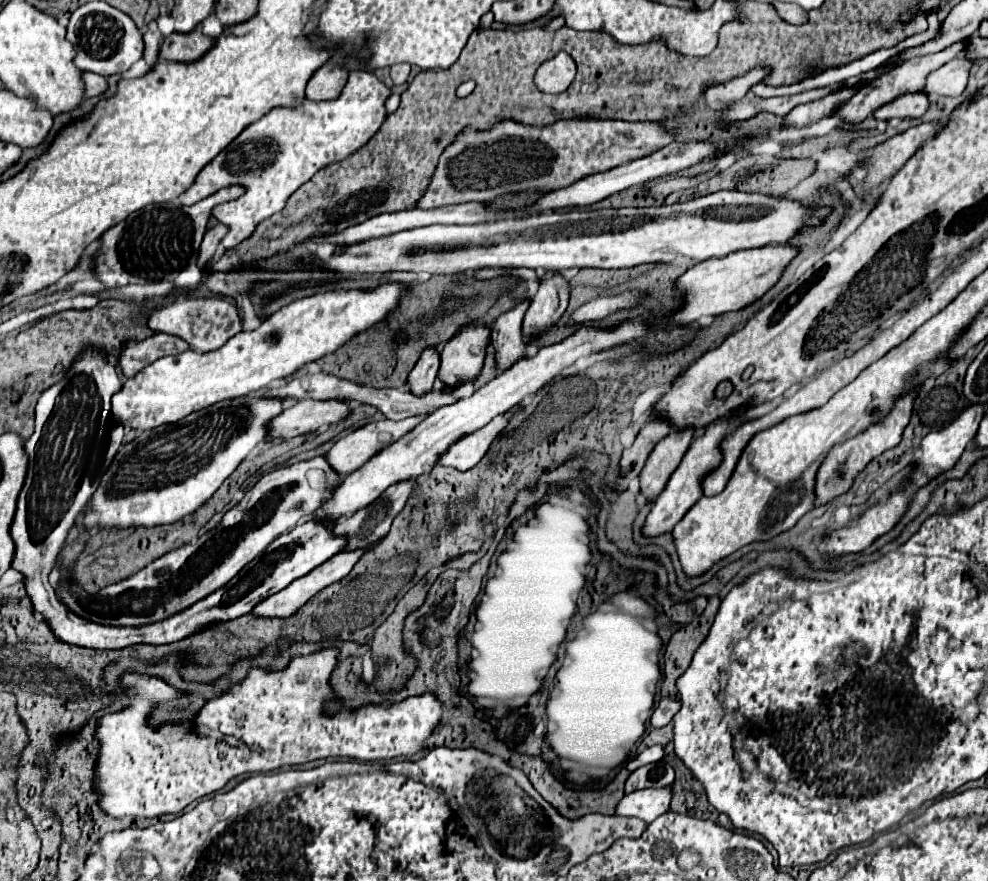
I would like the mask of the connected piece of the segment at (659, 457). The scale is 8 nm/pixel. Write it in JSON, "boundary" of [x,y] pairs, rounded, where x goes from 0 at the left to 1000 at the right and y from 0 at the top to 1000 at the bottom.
{"boundary":[[[700,488],[678,490],[664,504],[648,538],[648,561],[654,565],[654,570],[662,570],[664,563],[672,556],[676,543],[680,540],[690,518],[694,515],[700,495],[702,495]]]}

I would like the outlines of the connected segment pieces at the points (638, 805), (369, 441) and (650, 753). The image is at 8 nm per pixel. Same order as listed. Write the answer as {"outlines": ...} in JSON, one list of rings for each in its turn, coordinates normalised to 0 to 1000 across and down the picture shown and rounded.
{"outlines":[[[[680,892],[644,897],[640,901],[634,901],[628,908],[623,924],[626,926],[644,926],[658,935],[666,926],[670,926],[674,919],[678,919],[678,906],[680,906]]],[[[419,472],[405,479],[397,477],[385,477],[385,479],[372,479],[370,484],[354,490],[352,495],[344,497],[328,518],[334,527],[334,531],[342,538],[354,538],[354,533],[360,533],[368,524],[372,524],[383,511],[395,506],[403,497],[407,497],[413,488],[417,488],[423,479],[427,479],[431,472]]],[[[658,847],[658,849],[654,849],[650,856],[646,856],[642,863],[638,863],[636,865],[636,874],[638,876],[642,876],[642,874],[646,874],[648,869],[654,869],[654,867],[658,867],[658,865],[666,865],[666,863],[670,863],[672,860],[672,849],[670,847]]]]}

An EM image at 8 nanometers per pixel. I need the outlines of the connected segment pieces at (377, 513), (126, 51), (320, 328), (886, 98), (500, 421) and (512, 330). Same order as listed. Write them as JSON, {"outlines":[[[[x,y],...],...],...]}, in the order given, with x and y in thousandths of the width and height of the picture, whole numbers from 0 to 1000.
{"outlines":[[[[411,545],[395,552],[381,570],[362,579],[354,588],[344,590],[338,597],[340,606],[350,606],[350,624],[366,624],[366,620],[374,620],[374,615],[385,615],[399,590],[399,586],[409,577],[413,563],[419,556],[419,547]]],[[[89,2],[81,7],[71,20],[69,45],[77,54],[75,73],[83,82],[95,82],[101,86],[128,82],[138,68],[144,66],[144,57],[146,57],[144,39],[138,32],[136,23],[130,16],[109,7],[107,2]]],[[[389,322],[377,331],[322,331],[283,350],[265,365],[261,375],[245,375],[217,400],[200,402],[198,397],[188,397],[178,404],[166,404],[126,434],[123,443],[113,452],[113,474],[117,481],[130,481],[134,488],[152,488],[156,484],[180,479],[196,465],[204,465],[219,456],[267,443],[273,431],[298,425],[304,415],[338,400],[358,379],[387,363],[403,347],[409,331],[411,327],[405,322]]],[[[968,48],[966,52],[960,52],[957,57],[953,57],[953,59],[949,59],[949,61],[937,61],[937,66],[921,66],[921,70],[913,70],[913,75],[907,75],[905,79],[893,84],[893,89],[889,89],[889,91],[885,91],[885,93],[872,98],[858,116],[848,118],[848,123],[844,125],[842,132],[850,134],[850,136],[856,138],[856,141],[870,141],[877,132],[881,132],[883,127],[887,127],[891,120],[903,116],[905,111],[909,111],[909,109],[913,109],[913,107],[921,107],[921,104],[931,104],[933,98],[935,98],[937,86],[939,86],[941,82],[949,79],[951,75],[955,75],[957,70],[962,70],[964,66],[968,66],[970,61],[974,61],[976,52],[978,52],[978,48]]],[[[502,472],[496,481],[492,481],[490,486],[482,488],[480,493],[468,497],[468,502],[464,499],[445,522],[445,527],[449,529],[457,529],[462,533],[476,533],[480,531],[494,513],[494,509],[498,506],[498,502],[508,495],[508,490],[512,488],[514,477],[510,472]]],[[[534,341],[524,345],[520,352],[508,356],[502,363],[502,370],[498,370],[496,390],[502,397],[502,420],[506,422],[520,415],[524,406],[534,406],[532,386],[528,381],[528,361],[532,356],[532,350]]]]}

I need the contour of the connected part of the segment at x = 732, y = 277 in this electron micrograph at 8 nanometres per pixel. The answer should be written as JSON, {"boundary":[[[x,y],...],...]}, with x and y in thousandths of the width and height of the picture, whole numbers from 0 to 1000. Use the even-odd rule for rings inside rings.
{"boundary":[[[775,279],[763,284],[741,286],[733,293],[719,293],[700,302],[684,318],[684,327],[692,331],[694,345],[680,359],[682,365],[696,368],[715,359],[729,359],[733,354],[751,352],[771,338],[791,313],[796,302],[806,293],[808,284],[802,279]]]}

